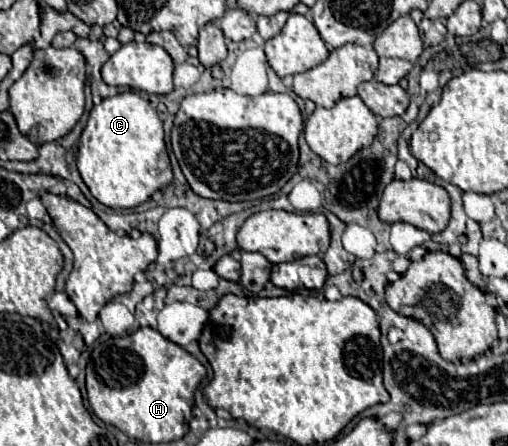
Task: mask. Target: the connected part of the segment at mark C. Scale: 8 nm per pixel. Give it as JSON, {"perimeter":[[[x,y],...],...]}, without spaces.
{"perimeter":[[[135,91],[103,99],[91,109],[79,143],[77,167],[91,195],[111,209],[135,209],[173,181],[163,123],[149,99]]]}

